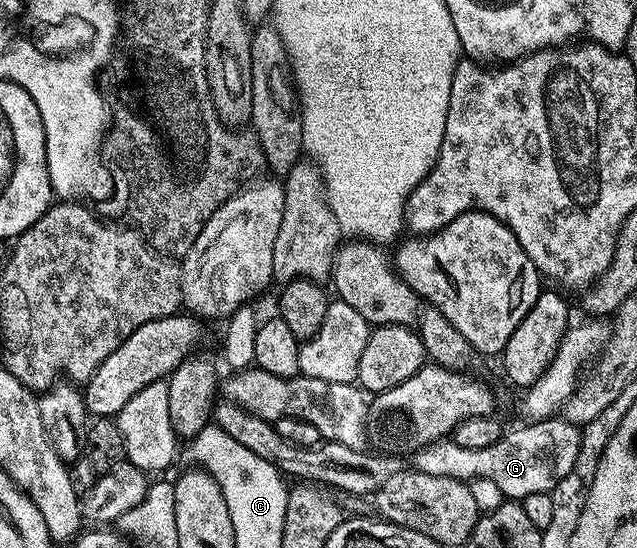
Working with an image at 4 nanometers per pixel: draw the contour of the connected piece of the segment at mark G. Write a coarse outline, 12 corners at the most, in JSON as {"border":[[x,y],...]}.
{"border":[[554,415],[491,447],[437,441],[416,472],[491,479],[506,499],[552,493],[581,429]]}

